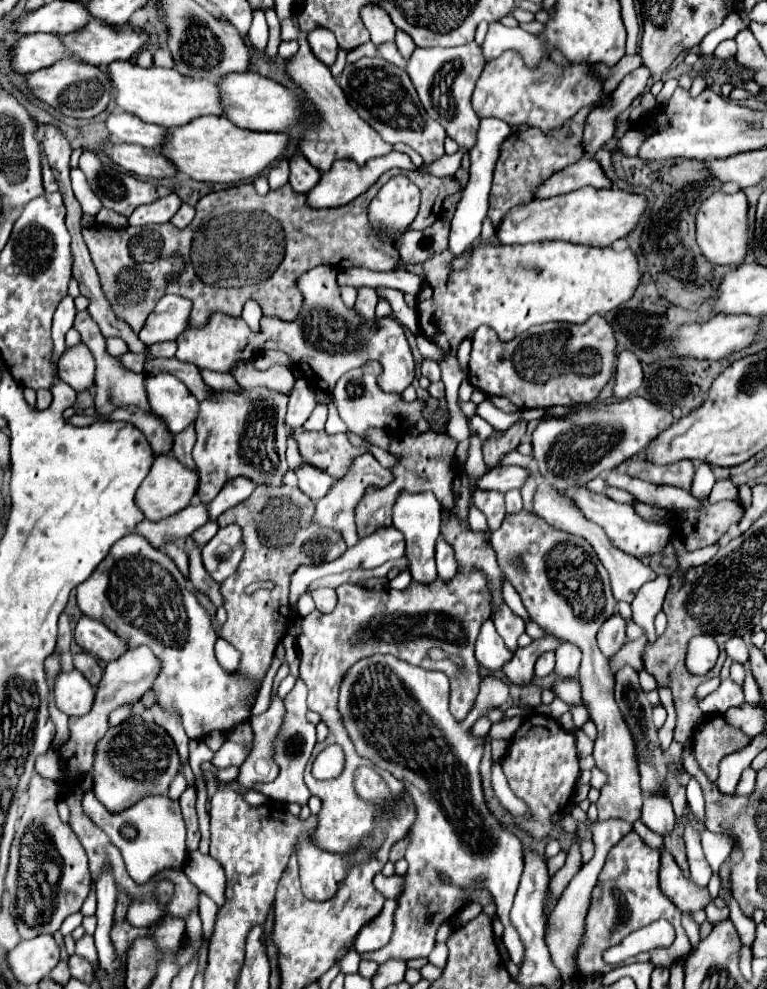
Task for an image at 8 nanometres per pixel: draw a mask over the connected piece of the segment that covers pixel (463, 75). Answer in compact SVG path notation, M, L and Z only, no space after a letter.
M468 43L462 47L452 47L452 49L416 47L406 65L406 73L410 75L426 113L432 119L436 119L448 131L448 135L452 139L456 139L456 143L462 149L474 147L474 141L478 135L480 119L476 117L476 113L470 105L470 95L476 87L476 81L480 79L484 63L486 61L482 57L480 45Z

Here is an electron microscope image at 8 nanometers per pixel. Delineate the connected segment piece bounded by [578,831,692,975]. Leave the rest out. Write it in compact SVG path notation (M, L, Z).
M630 831L616 847L610 849L606 865L600 873L600 879L592 891L592 903L586 917L586 937L578 949L578 973L608 973L612 967L602 961L602 951L618 945L632 931L642 929L658 919L666 919L676 929L676 939L666 949L652 949L646 953L646 959L656 967L672 967L678 959L686 957L692 949L690 939L686 937L680 925L680 913L676 913L674 903L660 889L660 849L648 847L636 831Z

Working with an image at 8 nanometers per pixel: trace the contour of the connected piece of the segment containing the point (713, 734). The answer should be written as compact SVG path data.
M718 715L706 719L694 733L694 757L710 781L718 777L718 761L750 743L740 729L728 727Z

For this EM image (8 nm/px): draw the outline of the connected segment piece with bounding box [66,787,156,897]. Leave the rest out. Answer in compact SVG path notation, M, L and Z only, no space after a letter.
M78 787L78 789L74 789L66 797L66 803L70 807L70 827L78 835L80 843L84 845L84 849L88 853L90 871L94 873L94 877L100 873L102 863L104 861L110 861L112 867L114 867L116 887L124 889L126 893L132 893L134 897L140 897L146 891L150 891L156 885L154 881L140 885L140 883L134 883L130 879L130 875L126 875L126 865L124 865L124 859L122 859L118 847L114 847L110 843L108 835L90 817L84 815L84 811L82 811L82 797L84 797L84 791Z

